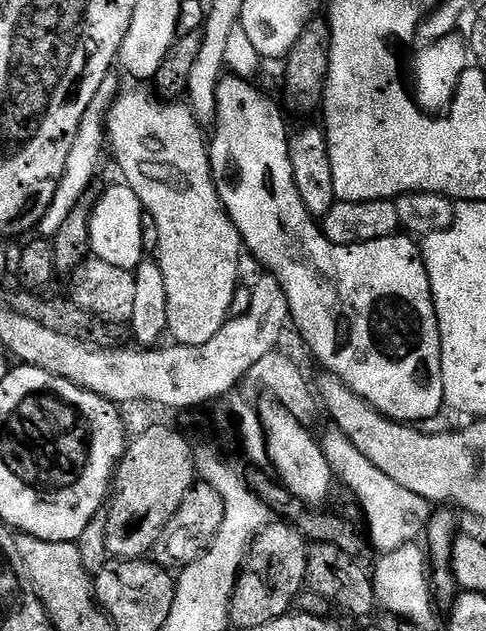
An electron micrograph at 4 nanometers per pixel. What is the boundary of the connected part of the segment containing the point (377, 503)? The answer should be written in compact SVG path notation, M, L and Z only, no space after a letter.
M352 439L324 441L325 456L333 467L334 477L341 480L357 495L361 508L365 511L365 520L369 523L367 536L372 547L381 552L397 552L408 546L412 540L426 535L431 519L430 501L397 484L387 473L372 463Z

